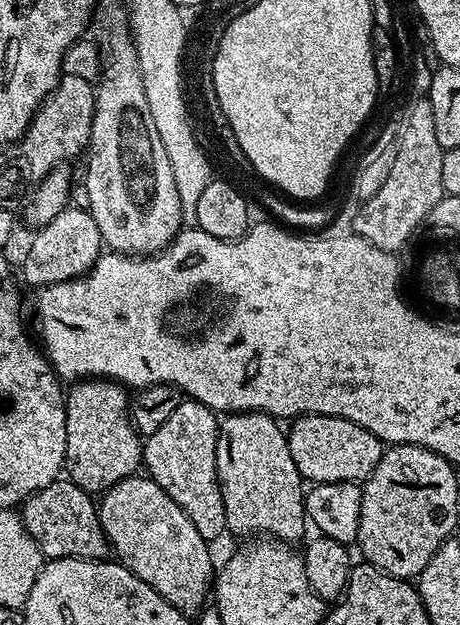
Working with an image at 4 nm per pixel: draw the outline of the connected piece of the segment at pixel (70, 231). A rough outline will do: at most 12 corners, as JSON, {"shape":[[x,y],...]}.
{"shape":[[67,206],[22,261],[34,289],[81,277],[104,249],[95,219]]}

